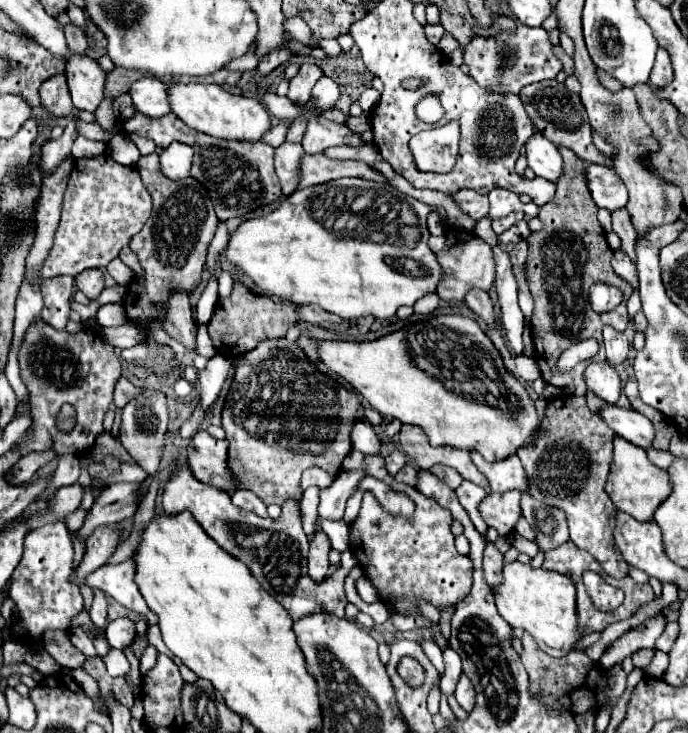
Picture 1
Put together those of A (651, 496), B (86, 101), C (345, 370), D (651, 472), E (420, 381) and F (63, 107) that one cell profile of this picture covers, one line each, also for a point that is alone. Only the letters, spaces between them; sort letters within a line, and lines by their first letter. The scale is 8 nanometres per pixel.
A D
B
C E
F

